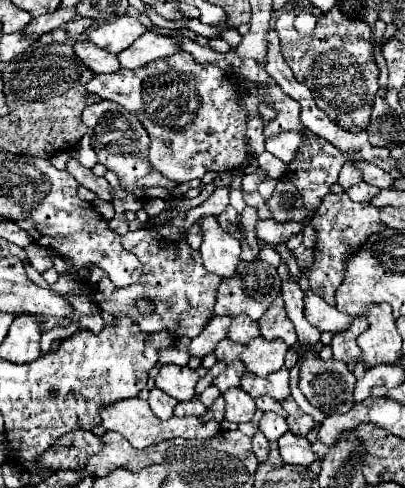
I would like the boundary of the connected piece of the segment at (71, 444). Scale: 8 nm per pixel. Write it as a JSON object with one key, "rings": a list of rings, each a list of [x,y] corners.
{"rings":[[[72,431],[68,435],[62,435],[56,445],[50,447],[50,451],[44,451],[40,455],[38,465],[50,467],[54,471],[58,469],[78,469],[84,467],[84,459],[90,453],[98,453],[102,447],[102,441],[90,433],[90,431]]]}

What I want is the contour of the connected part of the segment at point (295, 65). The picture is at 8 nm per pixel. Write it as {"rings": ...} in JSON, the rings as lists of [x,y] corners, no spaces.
{"rings":[[[338,5],[332,7],[328,13],[322,13],[318,17],[318,23],[310,35],[304,35],[304,33],[294,29],[294,9],[284,9],[278,15],[274,27],[280,35],[282,55],[284,55],[286,63],[290,65],[296,81],[304,83],[312,91],[316,105],[342,129],[350,129],[354,125],[368,127],[372,103],[374,103],[374,97],[378,91],[378,83],[376,83],[378,81],[378,65],[374,61],[374,43],[370,41],[374,37],[372,27],[360,17],[354,19],[354,17],[342,13],[342,9]]]}

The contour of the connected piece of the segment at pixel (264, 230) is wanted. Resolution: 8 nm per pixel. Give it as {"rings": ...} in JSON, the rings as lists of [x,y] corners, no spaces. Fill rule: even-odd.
{"rings":[[[272,219],[258,221],[254,233],[260,241],[274,247],[278,243],[286,243],[292,235],[300,233],[300,223],[274,223]]]}

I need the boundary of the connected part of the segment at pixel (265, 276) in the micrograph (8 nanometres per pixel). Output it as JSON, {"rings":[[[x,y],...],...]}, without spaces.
{"rings":[[[254,259],[254,261],[240,261],[236,267],[236,275],[232,279],[224,279],[218,289],[216,305],[214,305],[214,315],[228,315],[228,317],[238,317],[240,313],[246,313],[254,321],[258,321],[270,303],[280,295],[280,277],[276,273],[276,267]]]}

